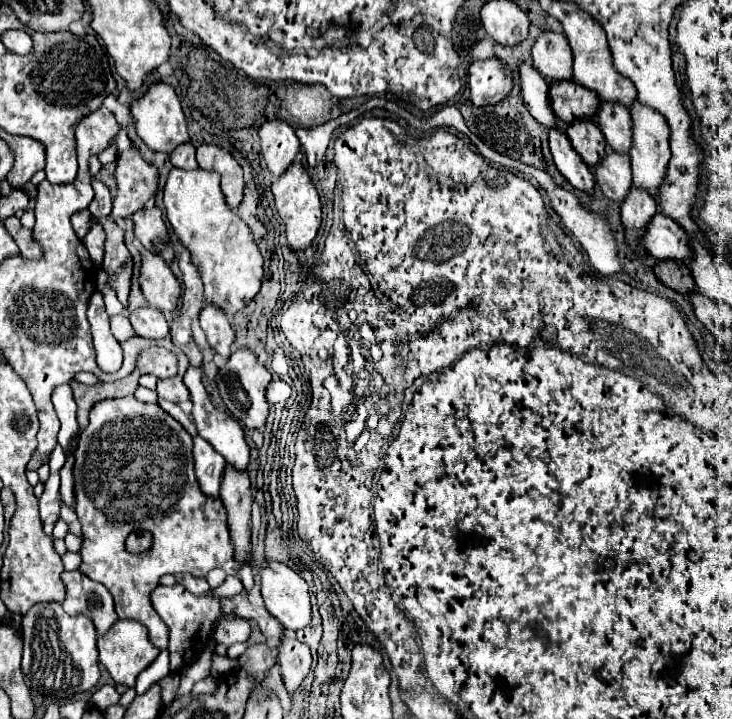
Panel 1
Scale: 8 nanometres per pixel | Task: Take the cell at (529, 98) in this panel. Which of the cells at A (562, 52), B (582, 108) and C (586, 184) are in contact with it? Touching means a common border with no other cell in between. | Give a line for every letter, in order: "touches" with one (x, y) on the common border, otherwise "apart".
A: touches (539, 73)
B: touches (552, 108)
C: touches (557, 128)

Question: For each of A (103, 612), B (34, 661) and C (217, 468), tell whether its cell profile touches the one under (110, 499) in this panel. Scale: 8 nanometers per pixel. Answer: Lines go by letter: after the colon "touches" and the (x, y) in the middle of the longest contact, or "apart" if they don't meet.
A: touches (110, 595)
B: touches (97, 654)
C: touches (195, 473)

